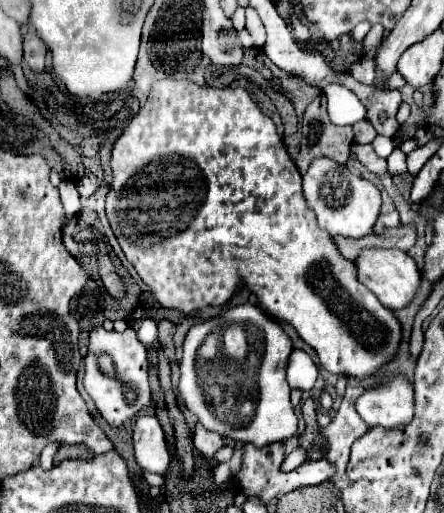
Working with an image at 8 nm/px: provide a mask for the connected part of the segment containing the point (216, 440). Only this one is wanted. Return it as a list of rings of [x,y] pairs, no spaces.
[[[196,424],[196,432],[194,432],[194,448],[204,456],[204,458],[214,458],[216,452],[220,448],[224,448],[226,442],[220,434],[216,432],[208,432],[204,430],[200,424]]]

